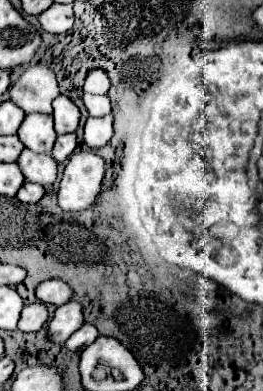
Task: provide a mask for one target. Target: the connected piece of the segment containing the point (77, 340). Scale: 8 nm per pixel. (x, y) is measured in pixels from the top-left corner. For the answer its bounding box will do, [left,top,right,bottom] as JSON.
[65,323,99,353]

